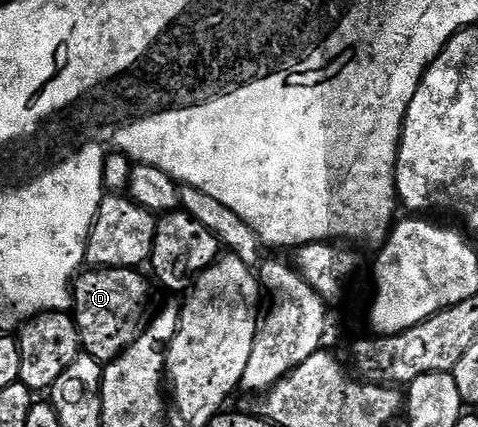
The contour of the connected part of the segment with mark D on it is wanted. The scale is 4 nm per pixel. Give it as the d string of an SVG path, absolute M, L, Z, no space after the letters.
M91 268L76 275L73 281L73 315L79 333L82 336L82 351L88 356L97 358L101 365L108 365L116 360L143 333L149 323L147 316L147 299L151 288L147 280L133 268Z

